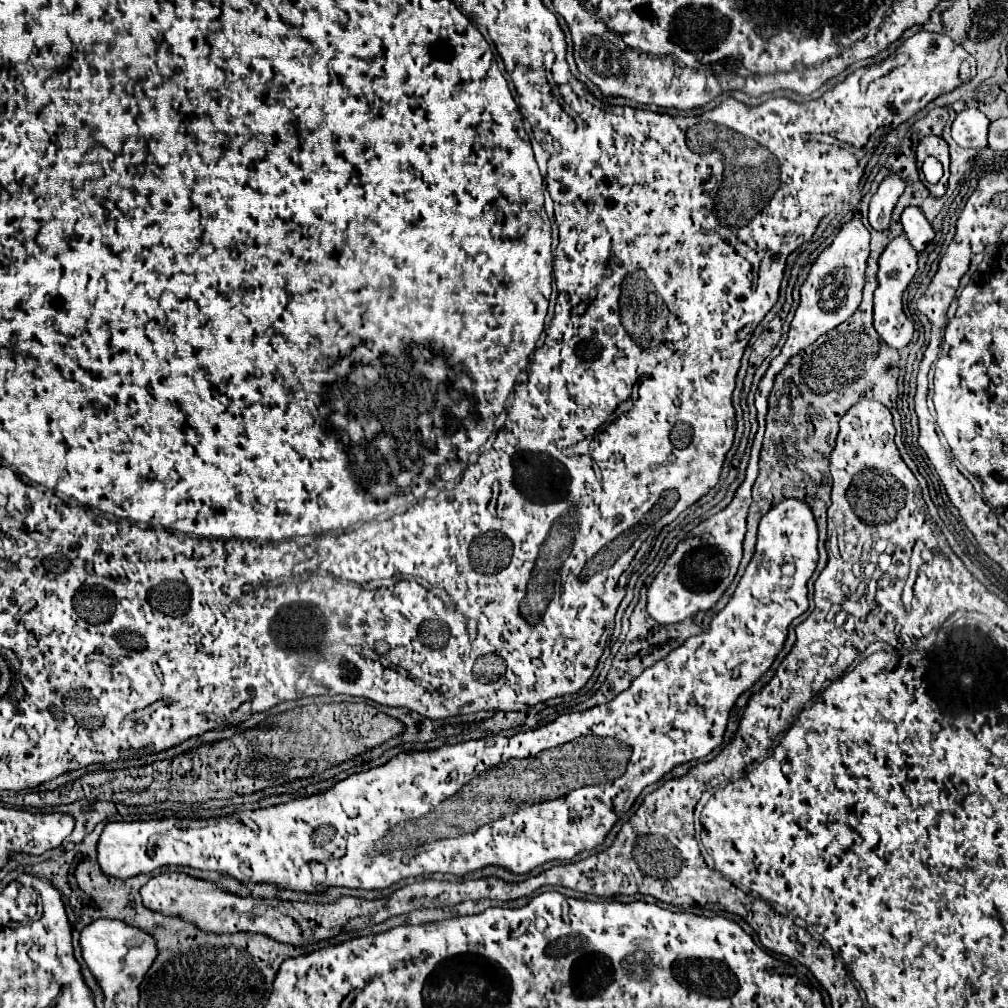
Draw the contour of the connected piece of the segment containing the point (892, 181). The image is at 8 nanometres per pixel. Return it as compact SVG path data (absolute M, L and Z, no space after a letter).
M893 174L893 176L887 176L881 182L879 190L873 194L871 206L869 206L869 224L877 232L883 232L889 228L893 208L895 208L899 196L903 194L903 190L905 190L905 182Z

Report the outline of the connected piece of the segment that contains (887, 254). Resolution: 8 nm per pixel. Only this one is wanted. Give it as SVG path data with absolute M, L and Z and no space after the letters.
M905 236L895 238L889 242L889 246L883 250L879 258L879 272L877 272L877 288L875 288L875 308L873 308L873 326L877 334L887 342L891 348L905 348L913 338L913 324L903 314L903 292L911 284L913 276L917 272L917 252L911 248Z

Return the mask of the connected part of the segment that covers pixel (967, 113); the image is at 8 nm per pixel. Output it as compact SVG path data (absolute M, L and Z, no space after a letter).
M967 108L961 114L957 114L951 126L951 136L961 148L983 150L989 146L987 130L989 130L989 118L977 108Z

